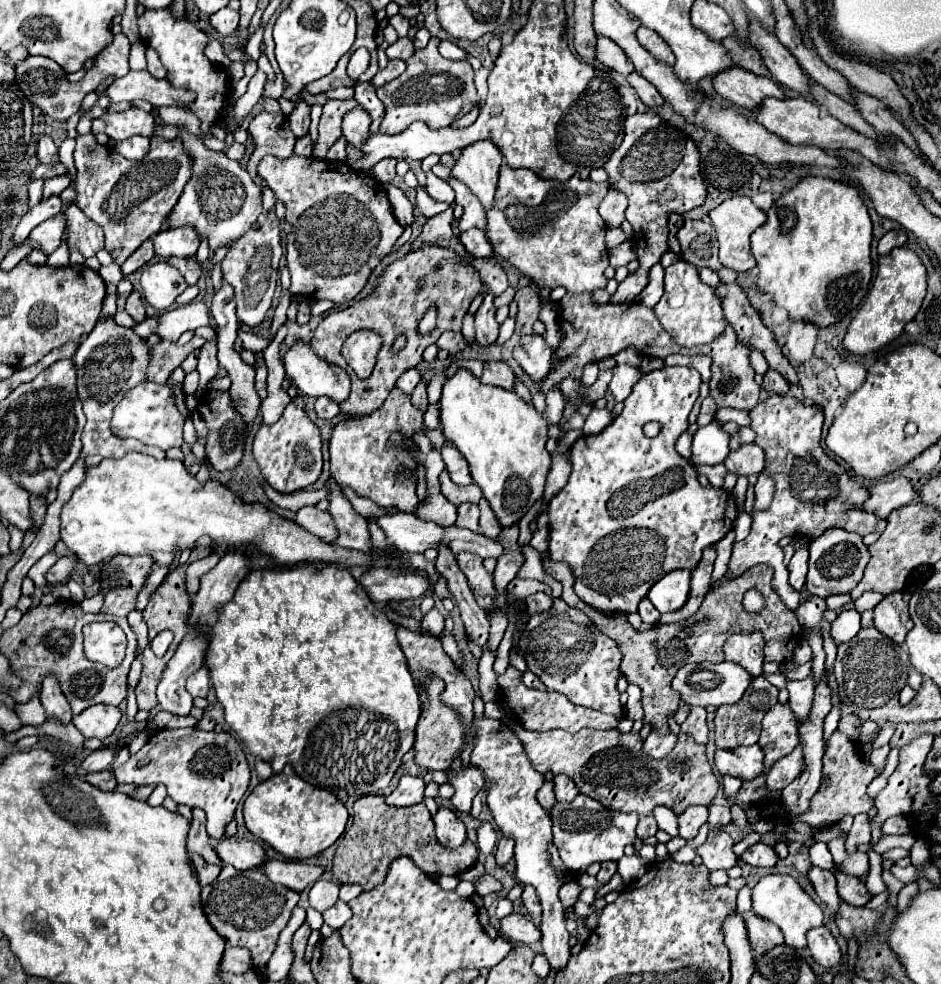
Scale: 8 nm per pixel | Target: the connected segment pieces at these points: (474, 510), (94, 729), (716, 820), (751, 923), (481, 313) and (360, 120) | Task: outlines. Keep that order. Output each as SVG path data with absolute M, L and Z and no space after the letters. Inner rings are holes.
M469 502L461 504L455 524L459 528L467 528L467 530L477 532L477 528L479 528L479 506L477 504L469 504Z
M95 704L89 706L85 712L73 716L73 724L85 738L107 738L115 726L119 724L121 712L119 708L107 706L107 704Z
M711 805L709 808L709 828L722 828L725 824L732 822L730 808L727 806Z
M755 912L745 914L745 924L747 924L747 938L755 956L761 956L769 948L783 944L783 934L779 932L779 928L769 920L761 920L761 916L757 916Z
M489 292L483 300L483 304L479 306L479 310L475 312L475 342L479 346L489 346L497 340L499 334L499 324L495 320L495 304L493 304L493 294Z
M355 106L343 118L343 136L347 138L349 144L353 144L355 148L361 148L361 144L365 144L365 140L369 140L371 136L369 124L371 124L369 114L361 106Z

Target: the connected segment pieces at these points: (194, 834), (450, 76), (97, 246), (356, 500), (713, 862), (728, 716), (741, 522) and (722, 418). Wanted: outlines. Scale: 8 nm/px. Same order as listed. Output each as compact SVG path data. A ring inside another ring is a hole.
M193 808L193 820L191 820L191 830L189 830L187 850L197 852L199 856L203 856L211 864L221 864L219 856L209 846L209 836L205 832L205 812L201 812L201 808Z
M431 38L425 48L415 50L413 56L405 60L407 68L397 80L377 88L377 98L385 104L385 118L381 122L379 132L395 136L397 132L403 132L405 128L409 128L409 124L413 124L415 120L421 120L429 128L437 130L437 128L449 126L453 120L469 112L473 104L479 102L473 86L471 64L467 60L461 60L461 62L445 60L437 52L439 42L441 42L439 38Z
M75 204L63 206L63 216L67 220L67 246L69 252L77 250L85 258L95 256L103 246L103 230L89 220Z
M343 488L343 492L345 492L345 496L351 500L353 508L355 508L361 516L365 516L365 518L369 518L369 516L383 516L383 514L393 514L393 512L397 512L397 508L381 508L381 506L373 504L371 500L365 500L365 498L357 496L351 488Z
M725 832L717 834L713 842L699 846L697 854L703 858L703 864L709 868L709 872L729 870L737 864L737 856L733 854L733 840Z
M757 676L757 678L753 678L753 684L749 684L749 688L745 690L745 696L737 704L717 708L717 714L715 714L715 744L717 744L717 748L733 750L737 746L757 744L759 732L761 732L761 720L777 704L777 694L779 694L779 690L765 676Z
M739 512L737 514L737 520L735 520L735 540L737 538L745 538L749 534L749 528L751 528L751 514Z
M719 408L715 414L715 420L725 424L725 422L737 422L739 426L747 426L749 424L749 416L743 410L735 410L735 408Z

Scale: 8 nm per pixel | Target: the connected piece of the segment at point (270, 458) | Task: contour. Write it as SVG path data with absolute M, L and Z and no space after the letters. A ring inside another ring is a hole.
M297 396L283 412L283 416L275 424L263 424L255 436L253 442L253 456L261 468L263 478L283 494L301 490L309 484L313 484L323 468L321 458L321 436L319 428L307 418L305 414L305 402L301 396Z

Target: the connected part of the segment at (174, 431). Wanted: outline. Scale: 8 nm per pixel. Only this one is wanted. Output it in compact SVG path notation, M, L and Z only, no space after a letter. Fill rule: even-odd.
M143 382L133 392L127 392L113 410L111 430L119 438L135 438L143 444L159 446L161 450L181 448L183 444L183 416L175 406L175 394L167 384Z

